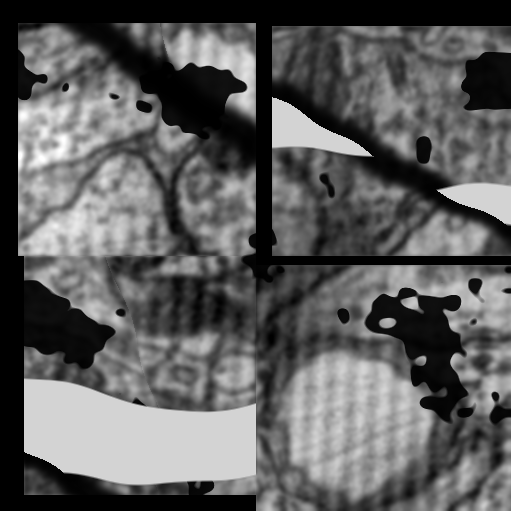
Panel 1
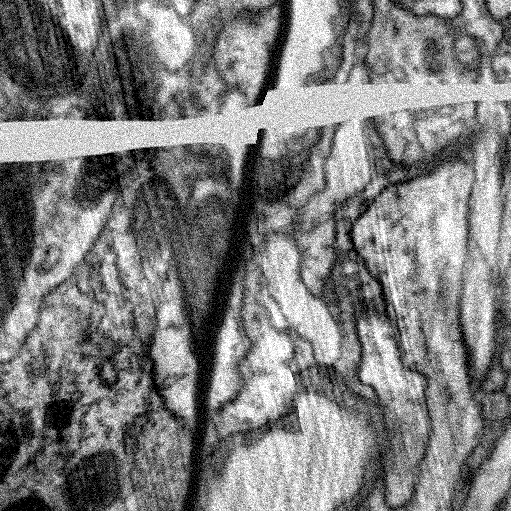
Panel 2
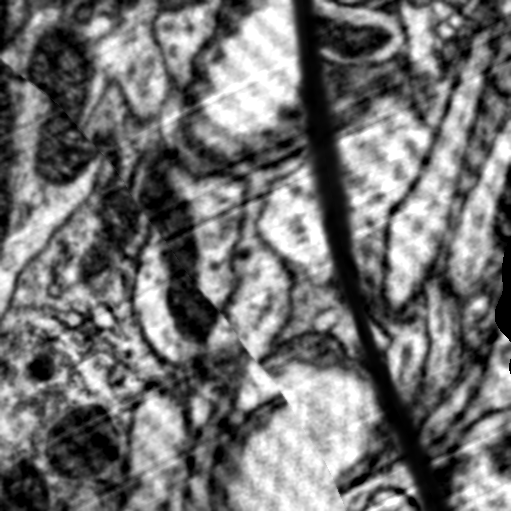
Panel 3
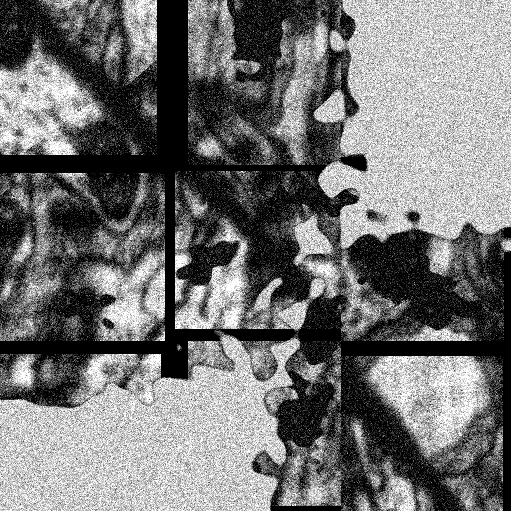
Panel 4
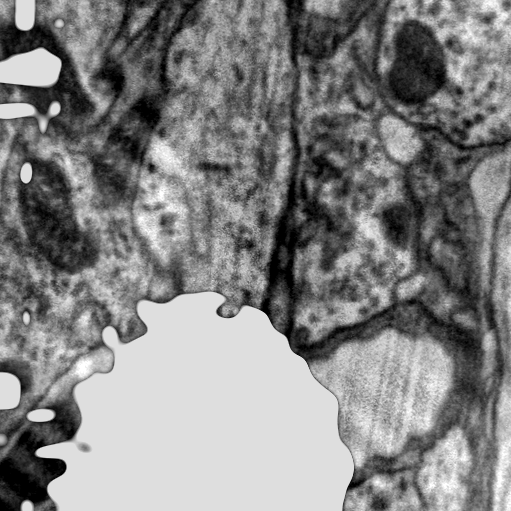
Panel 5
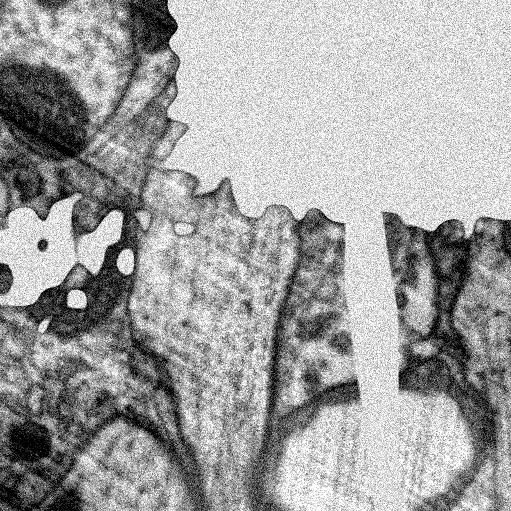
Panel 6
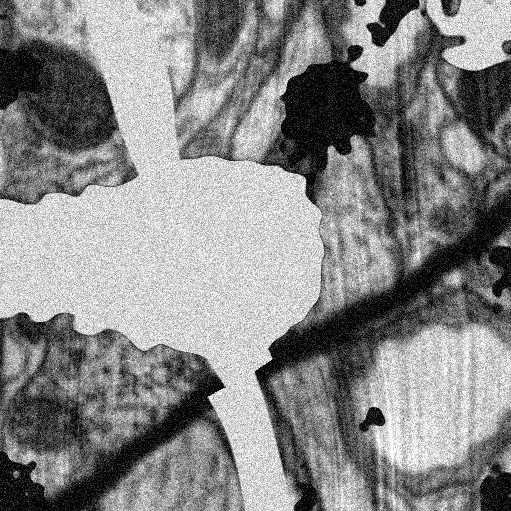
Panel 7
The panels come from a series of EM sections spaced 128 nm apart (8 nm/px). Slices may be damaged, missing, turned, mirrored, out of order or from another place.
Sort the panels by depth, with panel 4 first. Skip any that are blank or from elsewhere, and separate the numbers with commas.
4, 5, 6, 7, 1, 2, 3

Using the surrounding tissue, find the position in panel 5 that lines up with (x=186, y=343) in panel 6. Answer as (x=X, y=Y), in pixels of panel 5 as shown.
(x=183, y=283)

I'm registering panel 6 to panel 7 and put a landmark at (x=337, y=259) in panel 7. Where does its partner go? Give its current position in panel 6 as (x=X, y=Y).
(x=232, y=276)

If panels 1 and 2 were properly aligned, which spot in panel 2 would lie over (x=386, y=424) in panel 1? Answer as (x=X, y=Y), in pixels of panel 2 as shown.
(x=323, y=432)

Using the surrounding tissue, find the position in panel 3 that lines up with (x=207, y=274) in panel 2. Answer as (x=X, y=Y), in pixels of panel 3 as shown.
(x=150, y=202)

